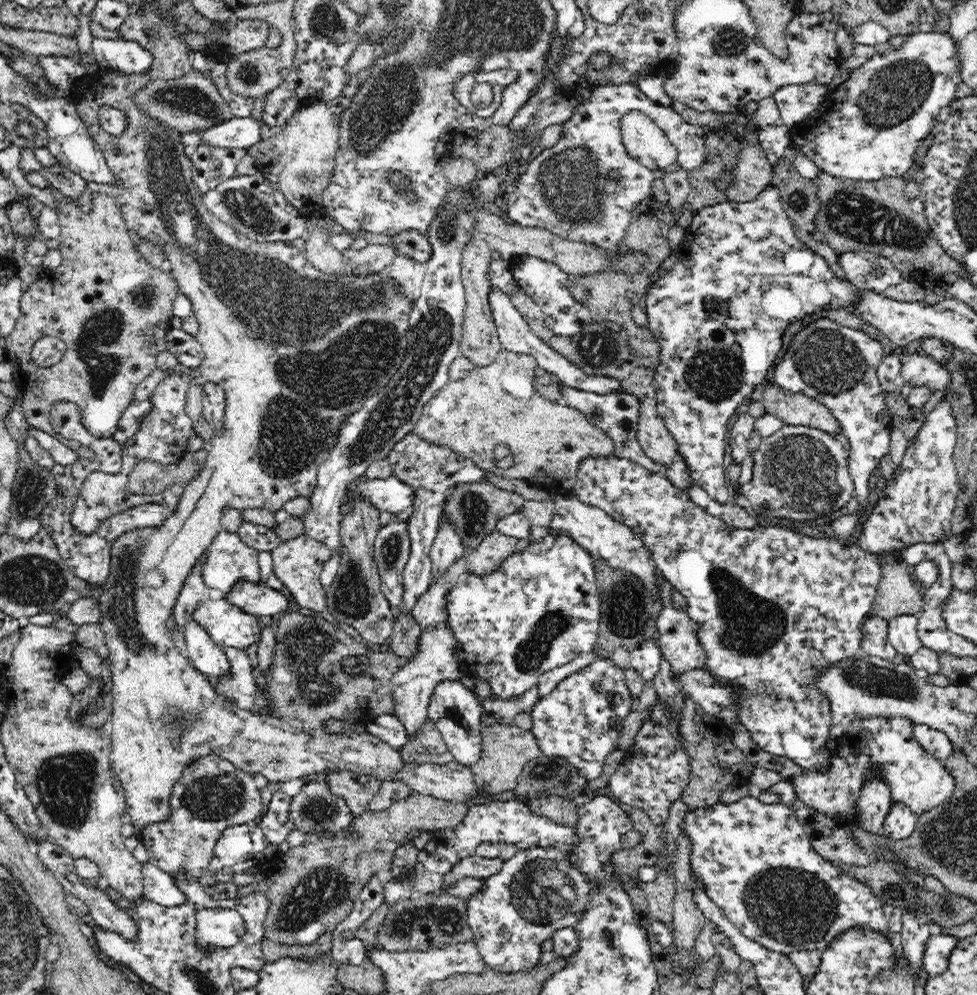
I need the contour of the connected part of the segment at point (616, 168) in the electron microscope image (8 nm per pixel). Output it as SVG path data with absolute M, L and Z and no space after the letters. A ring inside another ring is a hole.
M620 84L620 85L602 85L596 87L593 90L592 97L588 98L586 102L576 103L576 108L572 118L568 122L564 122L562 125L563 135L562 138L552 148L544 149L538 154L533 161L526 165L526 170L521 174L518 182L514 184L514 188L509 192L509 197L506 201L506 212L508 213L508 220L514 224L520 224L523 227L540 227L546 230L549 230L555 235L561 236L563 239L568 239L574 242L582 242L593 244L599 247L602 247L606 251L616 252L620 240L624 238L630 222L634 221L634 218L638 218L640 215L649 214L651 203L654 200L652 192L652 181L656 178L661 178L666 172L674 172L674 170L683 170L684 172L690 172L690 170L698 170L702 166L702 162L706 160L708 156L708 149L706 149L705 129L701 126L692 125L684 120L684 117L680 116L671 106L662 106L652 100L650 100L638 87L637 85ZM629 110L638 110L644 113L646 116L649 116L654 122L666 133L666 136L671 140L671 143L676 147L677 158L676 162L673 165L670 165L666 170L650 170L644 165L640 164L635 158L632 158L626 150L625 144L622 143L622 135L620 122L621 118Z

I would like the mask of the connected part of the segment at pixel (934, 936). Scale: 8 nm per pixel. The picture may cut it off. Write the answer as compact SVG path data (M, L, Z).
M934 930L926 942L922 955L923 969L930 975L942 974L947 967L948 957L959 939Z

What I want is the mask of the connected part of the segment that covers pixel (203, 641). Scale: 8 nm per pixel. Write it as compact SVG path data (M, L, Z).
M190 620L182 628L191 664L211 679L222 678L230 670L223 647L216 644L202 625Z

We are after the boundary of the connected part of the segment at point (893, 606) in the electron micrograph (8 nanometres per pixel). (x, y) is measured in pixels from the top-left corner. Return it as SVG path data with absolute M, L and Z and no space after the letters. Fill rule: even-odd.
M900 559L888 560L882 566L882 576L869 615L889 621L900 615L918 615L923 610L920 590L914 586Z

